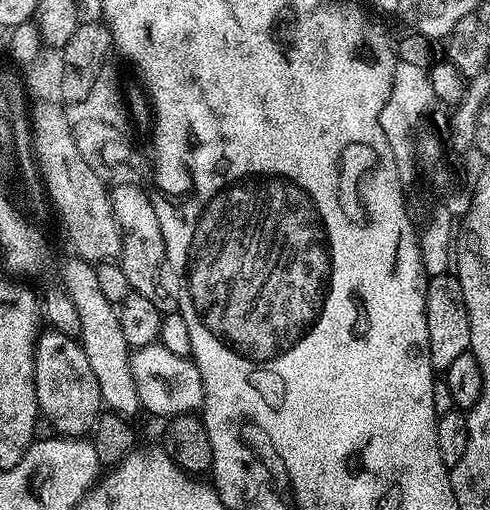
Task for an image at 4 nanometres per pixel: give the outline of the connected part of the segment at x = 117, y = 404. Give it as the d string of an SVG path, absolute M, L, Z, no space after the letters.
M71 258L64 264L63 291L67 292L70 302L78 309L78 322L80 323L79 342L84 347L86 359L94 369L94 378L98 378L98 390L103 407L109 413L132 418L135 412L141 411L138 386L134 382L132 373L132 352L128 346L125 335L122 334L120 313L102 294L98 286L96 268L88 261Z

